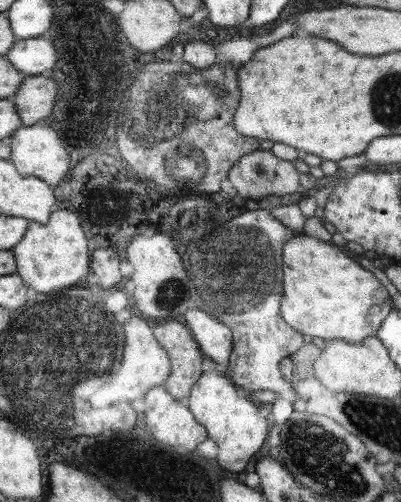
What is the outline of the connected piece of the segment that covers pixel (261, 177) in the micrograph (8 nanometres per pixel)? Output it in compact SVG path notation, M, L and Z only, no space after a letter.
M257 150L243 156L231 168L227 179L242 200L298 191L298 171L294 163L276 158L270 151Z

